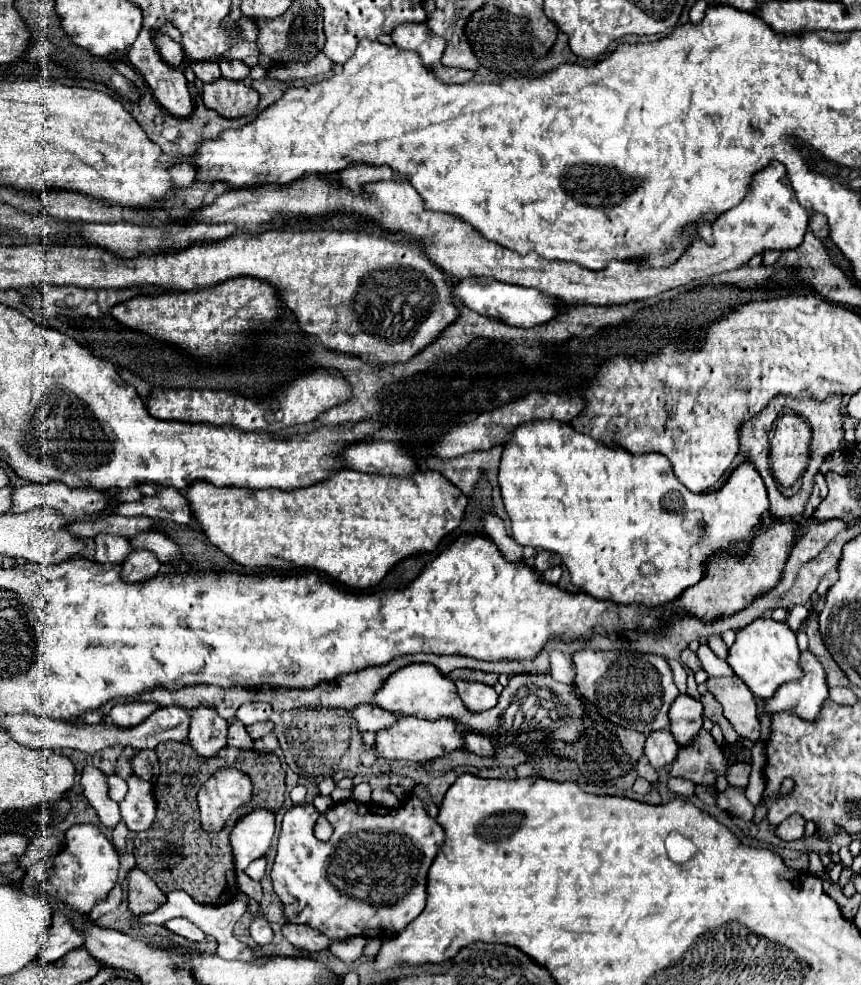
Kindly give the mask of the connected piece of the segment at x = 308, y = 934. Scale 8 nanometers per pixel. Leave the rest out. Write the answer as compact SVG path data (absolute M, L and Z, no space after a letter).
M285 924L285 926L283 926L283 934L285 934L285 938L287 938L293 946L303 948L303 950L321 952L321 950L327 950L327 948L331 946L331 940L329 940L323 932L319 932L319 930L311 928L311 926Z

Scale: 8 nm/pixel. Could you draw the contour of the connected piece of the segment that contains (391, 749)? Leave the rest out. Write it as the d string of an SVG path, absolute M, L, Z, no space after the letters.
M395 714L397 720L393 726L383 728L375 734L375 752L385 760L411 760L411 762L427 762L435 760L451 750L463 748L461 730L449 718L425 720L411 714Z

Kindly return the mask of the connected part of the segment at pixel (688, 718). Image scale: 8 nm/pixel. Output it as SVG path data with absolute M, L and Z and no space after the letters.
M679 694L669 710L669 728L677 744L687 744L701 730L703 706L687 694Z

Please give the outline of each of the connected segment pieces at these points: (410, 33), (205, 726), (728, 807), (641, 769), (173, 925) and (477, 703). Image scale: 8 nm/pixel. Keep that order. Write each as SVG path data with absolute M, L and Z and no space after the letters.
M401 24L391 32L391 38L399 50L413 50L421 56L421 62L429 68L437 66L445 50L445 40L435 36L427 24Z
M197 706L189 710L191 728L189 744L201 756L213 756L227 744L227 720L213 706Z
M727 786L727 790L725 792L717 792L717 802L719 802L719 806L721 806L721 810L725 810L725 812L745 812L745 814L749 814L749 812L753 812L755 808L751 806L751 804L745 804L745 788L741 788L741 786Z
M645 756L637 762L637 774L639 776L643 776L645 780L649 780L649 782L657 782L657 770L649 764L649 760L645 760Z
M177 918L177 920L169 920L167 924L165 924L169 930L173 930L175 934L179 934L179 936L183 936L183 938L187 938L187 940L191 940L191 942L201 942L203 938L205 938L205 934L203 934L203 930L201 928L197 928L193 922L189 922L189 920L185 920L185 918Z
M457 680L455 686L459 698L463 700L469 712L483 712L497 704L499 696L493 690L493 686L485 686L481 682L465 682L465 680Z

